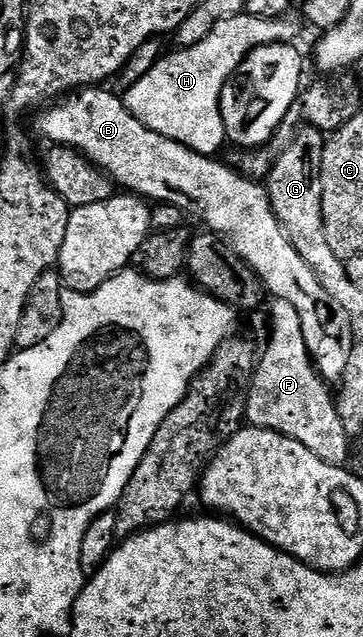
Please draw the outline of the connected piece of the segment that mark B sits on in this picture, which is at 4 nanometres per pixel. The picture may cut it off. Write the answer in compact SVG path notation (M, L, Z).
M86 87L74 92L42 108L42 113L33 121L33 129L53 145L78 149L120 188L122 185L125 188L122 190L149 203L174 205L186 214L193 216L194 213L208 232L229 242L229 246L257 272L257 278L272 296L274 293L277 301L286 301L295 307L310 354L318 355L324 349L335 348L334 306L327 291L323 291L323 283L319 283L315 271L307 267L303 255L295 251L285 228L273 213L266 186L245 176L232 164L217 161L221 159L216 156L197 153L183 143L151 131L135 119L124 100L113 93L108 93L105 87Z

